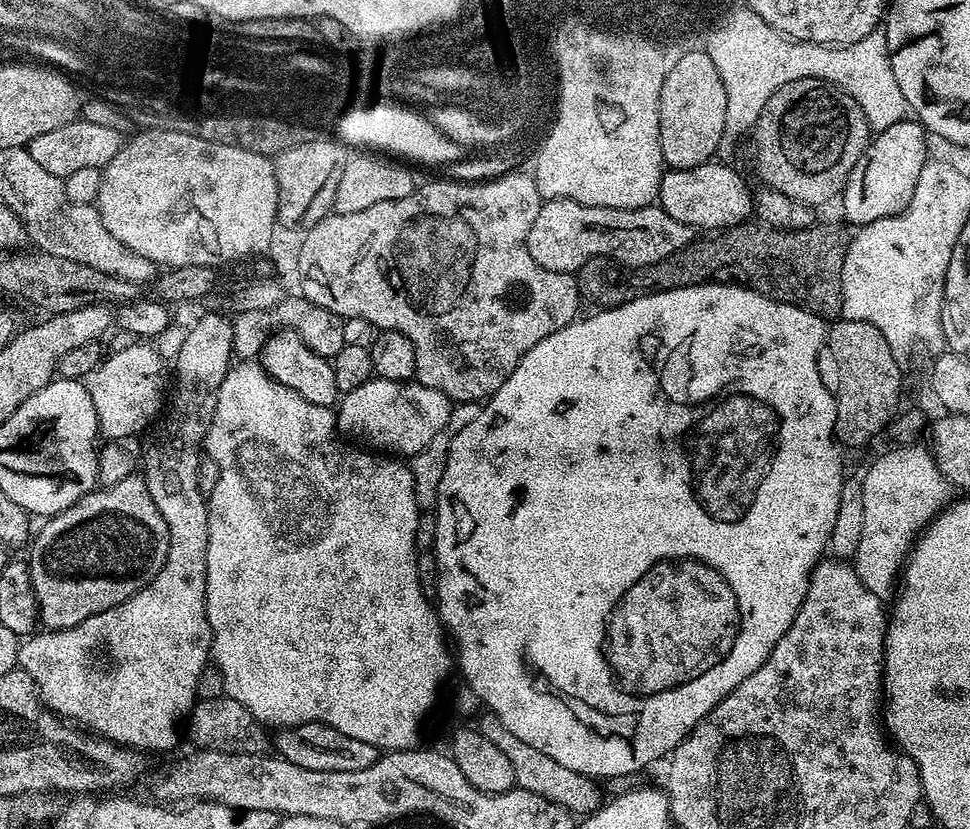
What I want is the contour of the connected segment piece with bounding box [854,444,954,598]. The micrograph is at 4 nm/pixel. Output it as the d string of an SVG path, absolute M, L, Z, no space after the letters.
M909 444L891 450L893 452L878 457L869 466L868 473L862 476L865 518L861 542L854 557L858 578L868 592L881 598L893 595L910 551L910 542L928 527L929 522L949 503L954 492L927 447Z

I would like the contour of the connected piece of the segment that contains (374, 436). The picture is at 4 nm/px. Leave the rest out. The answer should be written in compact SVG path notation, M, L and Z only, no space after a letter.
M373 378L339 397L335 409L336 427L341 433L349 432L365 440L360 442L373 449L400 458L411 458L434 442L434 438L446 426L453 407L453 401L444 393L422 383Z

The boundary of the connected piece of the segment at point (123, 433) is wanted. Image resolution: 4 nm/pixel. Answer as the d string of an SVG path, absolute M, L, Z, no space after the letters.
M132 343L136 344L128 344L125 348L118 349L113 356L105 355L86 380L100 423L100 436L112 442L124 442L127 441L127 436L132 436L135 432L143 433L157 419L156 392L164 388L163 374L148 372L149 345L147 348L144 345L147 343Z

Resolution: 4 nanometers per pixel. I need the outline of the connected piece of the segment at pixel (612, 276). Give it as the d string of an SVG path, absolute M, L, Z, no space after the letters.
M741 222L734 228L717 231L709 240L693 239L684 249L662 258L657 264L647 264L641 268L632 268L628 264L619 264L611 256L595 256L590 258L575 273L576 285L580 288L580 295L597 309L617 308L623 304L634 302L638 298L653 296L655 292L669 292L682 290L695 284L738 284L741 288L749 288L771 300L783 304L793 304L804 308L810 314L821 318L836 318L840 311L840 279L842 266L846 258L846 236L828 224L817 223L811 228L802 230L778 229L761 226L756 222Z

